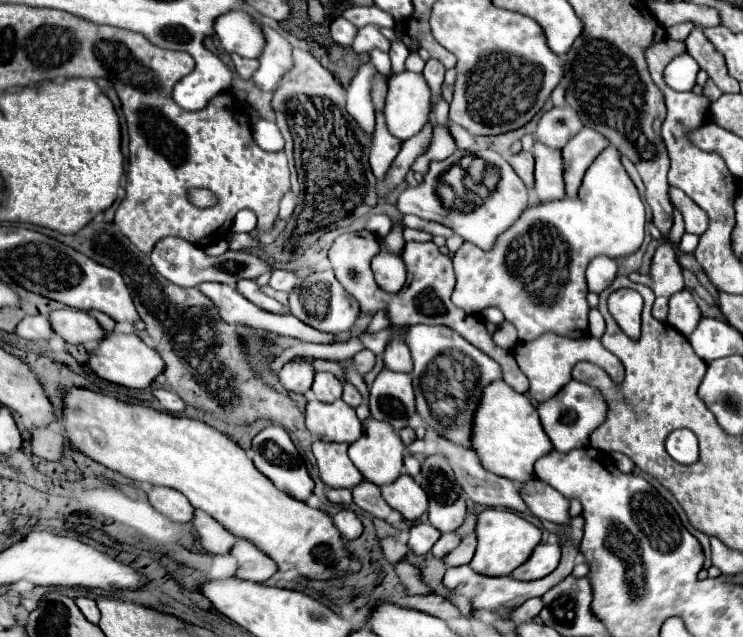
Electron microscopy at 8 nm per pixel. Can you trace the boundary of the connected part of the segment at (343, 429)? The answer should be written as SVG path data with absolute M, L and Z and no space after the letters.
M342 399L332 403L308 401L306 405L306 427L316 433L322 441L346 441L352 443L362 435L362 423L356 411Z

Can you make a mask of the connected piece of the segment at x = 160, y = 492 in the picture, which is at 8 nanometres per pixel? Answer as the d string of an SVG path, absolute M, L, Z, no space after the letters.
M152 487L148 491L148 501L158 513L168 517L170 521L178 521L178 523L192 521L194 507L190 505L190 501L182 493L174 491L174 489Z

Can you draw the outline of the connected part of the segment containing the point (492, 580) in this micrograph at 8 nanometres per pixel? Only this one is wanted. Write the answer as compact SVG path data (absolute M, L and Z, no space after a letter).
M562 537L560 539L560 549L562 549L562 559L560 565L544 579L536 579L536 581L516 581L512 577L486 577L486 575L478 575L474 573L468 565L460 565L460 567L448 567L446 575L444 575L444 587L448 591L458 591L462 597L466 597L470 601L472 611L490 611L502 619L506 619L514 609L518 609L524 601L532 599L532 597L542 597L552 585L560 583L560 579L564 579L564 575L570 575L574 563L576 563L576 555L578 555L578 547L572 545L570 537Z

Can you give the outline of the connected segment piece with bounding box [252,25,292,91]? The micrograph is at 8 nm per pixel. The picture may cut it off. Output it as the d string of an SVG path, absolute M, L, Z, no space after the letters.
M264 25L262 31L266 37L266 45L258 57L260 67L252 75L252 81L260 91L274 91L280 75L284 75L284 71L292 67L292 47L274 29Z

